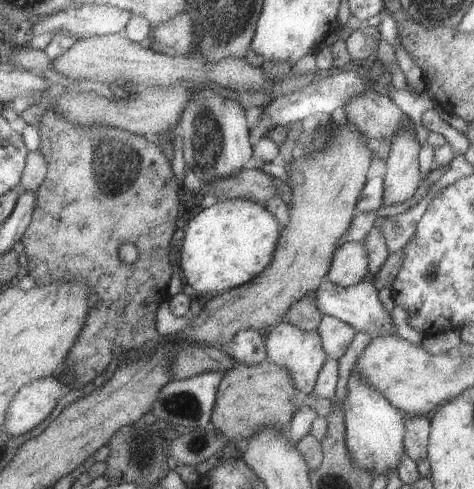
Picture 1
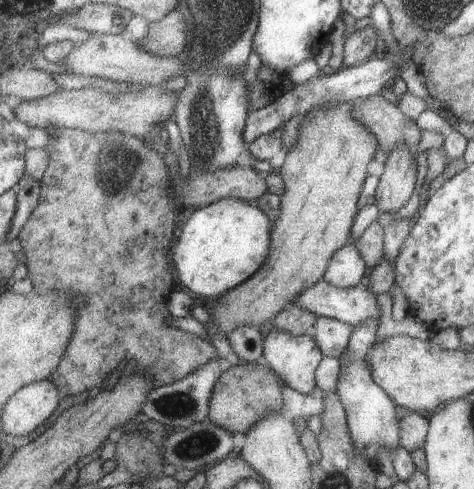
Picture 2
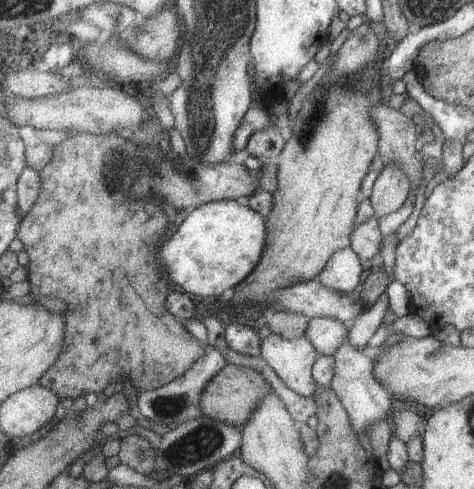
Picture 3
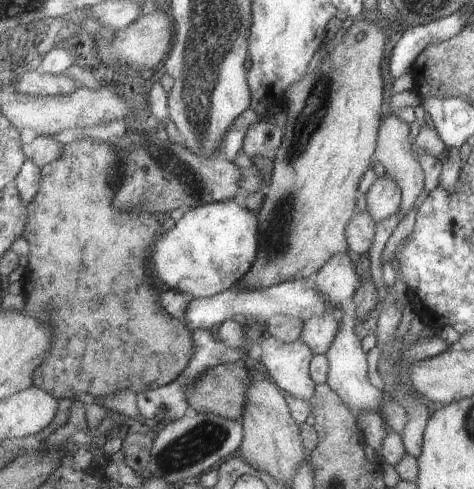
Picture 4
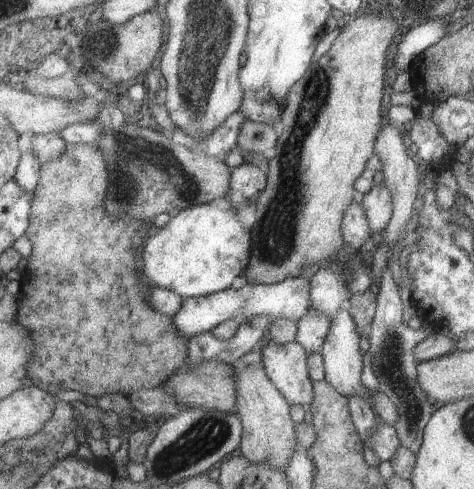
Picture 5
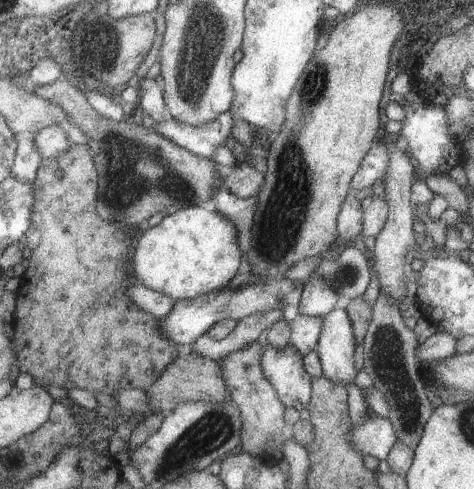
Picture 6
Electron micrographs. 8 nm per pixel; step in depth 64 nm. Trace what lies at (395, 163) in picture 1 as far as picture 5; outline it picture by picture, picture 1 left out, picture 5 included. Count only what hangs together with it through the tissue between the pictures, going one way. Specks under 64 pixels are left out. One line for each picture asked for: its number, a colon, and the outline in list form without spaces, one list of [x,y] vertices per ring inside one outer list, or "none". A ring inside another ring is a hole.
2: [[[409,148],[393,150],[385,160],[385,172],[381,176],[381,186],[377,190],[379,212],[401,210],[417,188],[417,164]]]
3: [[[387,164],[379,174],[381,176],[375,182],[371,198],[371,206],[377,218],[401,210],[407,198],[411,198],[411,178],[407,172],[403,172],[401,168],[391,168]]]
4: [[[381,174],[379,180],[371,186],[371,190],[365,194],[365,198],[367,198],[365,208],[377,224],[387,220],[389,216],[401,212],[403,192],[399,188],[399,182],[395,182],[393,176]]]
5: [[[379,180],[375,184],[375,188],[363,198],[361,204],[363,204],[365,212],[367,212],[373,234],[383,232],[385,226],[393,220],[395,198],[393,198],[393,190],[383,180]]]

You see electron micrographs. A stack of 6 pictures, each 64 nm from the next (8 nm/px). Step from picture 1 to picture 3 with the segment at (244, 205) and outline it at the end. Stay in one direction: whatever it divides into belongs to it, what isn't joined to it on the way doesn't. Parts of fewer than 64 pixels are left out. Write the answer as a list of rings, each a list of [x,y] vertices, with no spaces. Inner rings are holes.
[[[235,200],[205,204],[197,210],[191,210],[191,214],[183,220],[183,224],[179,228],[173,228],[171,238],[165,240],[163,246],[159,248],[161,272],[165,274],[171,286],[179,286],[183,292],[201,298],[213,298],[213,296],[221,298],[225,292],[243,284],[243,280],[247,280],[259,268],[267,246],[267,232],[269,232],[267,218],[249,206],[241,206]]]

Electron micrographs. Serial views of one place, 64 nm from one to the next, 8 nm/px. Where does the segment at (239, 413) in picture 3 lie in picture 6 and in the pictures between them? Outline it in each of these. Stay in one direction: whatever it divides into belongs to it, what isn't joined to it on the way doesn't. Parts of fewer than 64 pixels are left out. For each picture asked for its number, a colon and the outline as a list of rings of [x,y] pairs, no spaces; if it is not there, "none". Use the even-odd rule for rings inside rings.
4: [[[225,364],[225,366],[211,368],[195,384],[191,384],[187,398],[191,402],[191,410],[195,412],[219,414],[229,420],[243,420],[249,386],[251,386],[251,372],[249,368],[245,368],[245,364]]]
5: [[[185,362],[161,388],[165,388],[169,394],[173,394],[183,408],[207,408],[207,410],[221,410],[221,412],[229,412],[229,414],[235,414],[239,408],[237,376],[235,376],[235,368],[231,368],[231,364],[201,362],[197,366],[191,366],[189,362]]]
6: [[[179,350],[179,356],[173,364],[165,370],[165,374],[147,390],[149,396],[149,410],[173,414],[175,408],[183,402],[209,402],[209,404],[223,404],[229,400],[231,390],[223,376],[223,366],[217,360],[205,358],[193,350]]]

